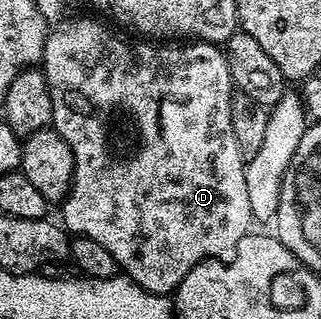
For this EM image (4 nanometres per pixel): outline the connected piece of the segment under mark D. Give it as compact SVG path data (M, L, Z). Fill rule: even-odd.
M66 17L55 22L46 36L46 48L40 64L40 70L46 76L48 89L52 93L53 130L58 131L64 141L68 141L74 154L74 183L69 195L60 204L61 222L65 230L75 236L83 235L92 237L92 241L100 241L100 245L112 253L119 268L136 285L157 295L169 296L197 263L203 263L205 259L234 259L240 241L252 231L246 165L240 153L240 145L236 145L236 133L232 133L232 97L236 88L230 79L225 50L219 44L186 41L181 45L159 45L154 41L138 41L142 43L134 43L129 47L126 43L114 40L105 22L94 19Z

